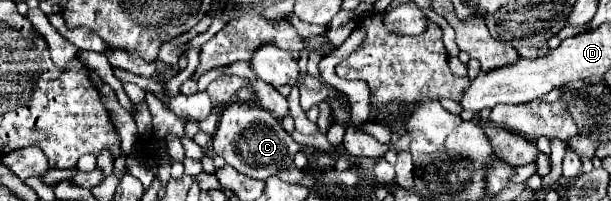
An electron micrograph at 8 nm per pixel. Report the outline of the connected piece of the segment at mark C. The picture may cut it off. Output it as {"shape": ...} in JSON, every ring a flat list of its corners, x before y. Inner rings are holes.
{"shape":[[257,103,227,105,219,115,217,131,213,135,215,155,221,155,227,165,235,167,237,171,253,179,267,179,269,175,277,175,279,169,293,163,293,157,299,149,301,147,281,127,281,121]]}

